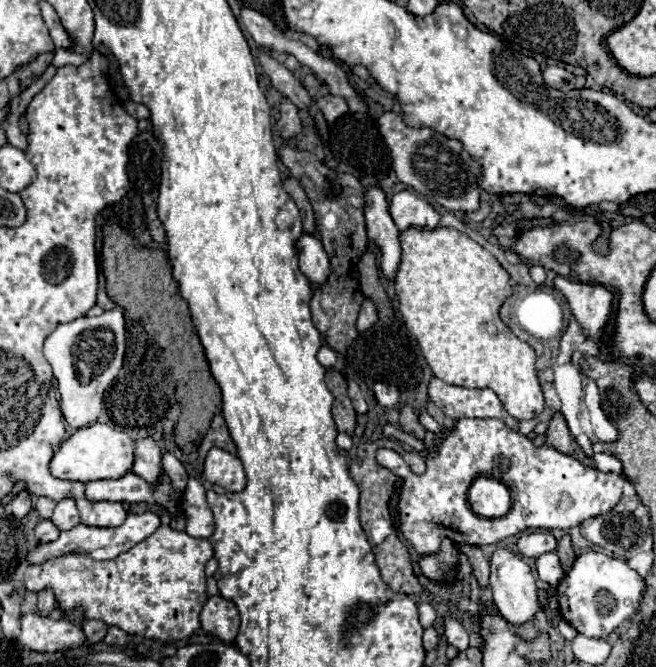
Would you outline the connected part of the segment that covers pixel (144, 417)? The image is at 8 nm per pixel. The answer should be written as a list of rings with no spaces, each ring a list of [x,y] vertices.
[[[112,227],[104,231],[102,273],[106,277],[108,297],[124,307],[126,325],[130,325],[130,343],[126,345],[128,361],[106,393],[112,421],[120,427],[150,427],[170,405],[180,403],[182,415],[176,427],[176,443],[184,453],[198,449],[216,409],[220,411],[222,393],[220,387],[216,389],[216,379],[210,373],[188,303],[180,297],[178,281],[172,277],[168,253],[144,247],[128,231]]]

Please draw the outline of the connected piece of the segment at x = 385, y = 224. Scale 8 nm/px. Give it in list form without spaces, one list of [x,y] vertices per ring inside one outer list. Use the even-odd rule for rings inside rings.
[[[370,187],[366,191],[366,213],[364,215],[366,215],[368,239],[374,241],[382,253],[380,269],[384,277],[394,279],[398,265],[400,265],[400,255],[402,255],[402,247],[398,239],[400,231],[390,217],[388,201],[380,187]]]

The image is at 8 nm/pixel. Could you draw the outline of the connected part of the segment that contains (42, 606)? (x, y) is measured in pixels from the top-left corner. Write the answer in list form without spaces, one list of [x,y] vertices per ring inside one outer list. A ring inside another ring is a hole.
[[[50,589],[38,593],[38,611],[40,615],[50,615],[50,611],[56,607],[56,597]]]

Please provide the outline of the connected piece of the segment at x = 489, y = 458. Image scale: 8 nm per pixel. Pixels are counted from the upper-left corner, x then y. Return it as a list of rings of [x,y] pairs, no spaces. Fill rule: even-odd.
[[[460,419],[456,421],[452,433],[442,441],[440,449],[434,453],[428,453],[426,459],[426,473],[416,475],[410,471],[406,461],[392,449],[378,449],[376,453],[378,465],[390,469],[396,477],[400,477],[402,491],[400,491],[400,531],[414,545],[414,549],[422,555],[432,555],[440,547],[442,537],[450,537],[454,543],[470,543],[470,545],[488,545],[498,543],[504,537],[516,535],[526,529],[570,529],[574,525],[580,525],[582,521],[590,517],[598,517],[608,513],[622,497],[622,485],[624,477],[616,473],[602,473],[592,467],[584,467],[578,459],[564,455],[548,445],[536,447],[528,437],[510,431],[500,419]],[[478,475],[490,475],[494,479],[500,479],[510,487],[512,493],[512,509],[498,519],[484,519],[480,515],[474,515],[466,501],[466,491],[472,485],[472,481]]]

